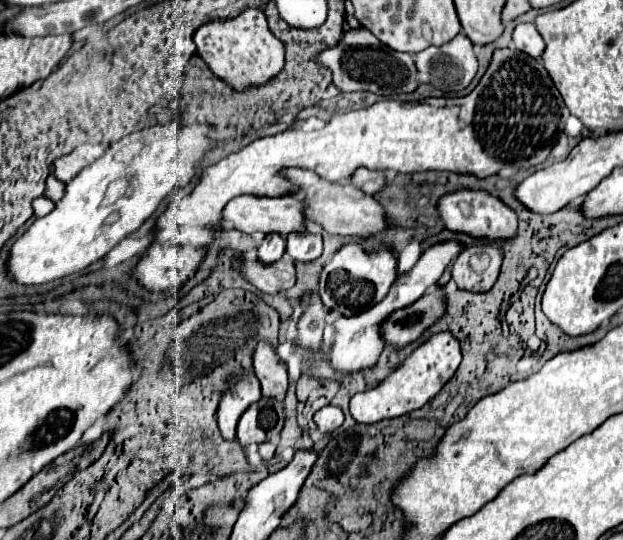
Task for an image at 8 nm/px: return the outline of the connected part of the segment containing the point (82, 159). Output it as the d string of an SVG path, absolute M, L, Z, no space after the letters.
M84 143L80 147L76 147L70 155L64 155L58 161L54 161L54 175L58 179L62 179L64 183L72 181L86 165L90 165L98 157L102 157L106 147L108 147L106 143Z

